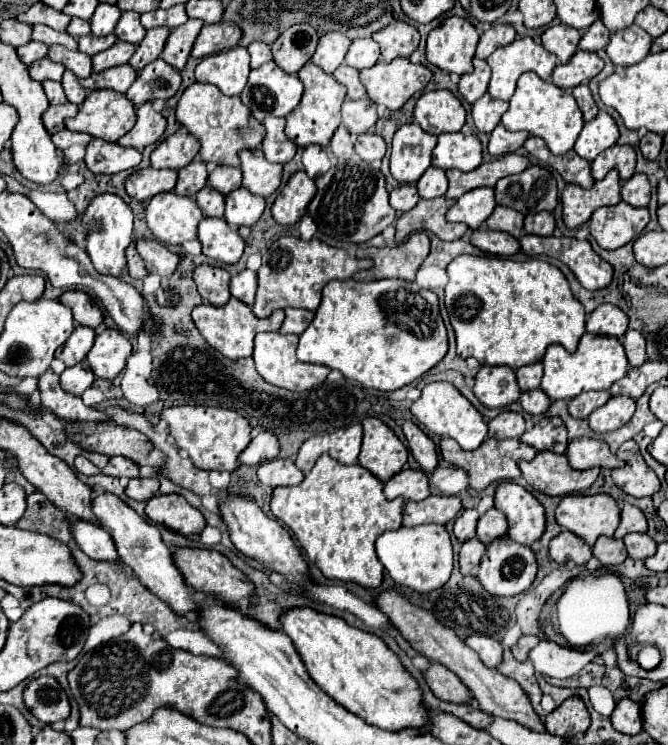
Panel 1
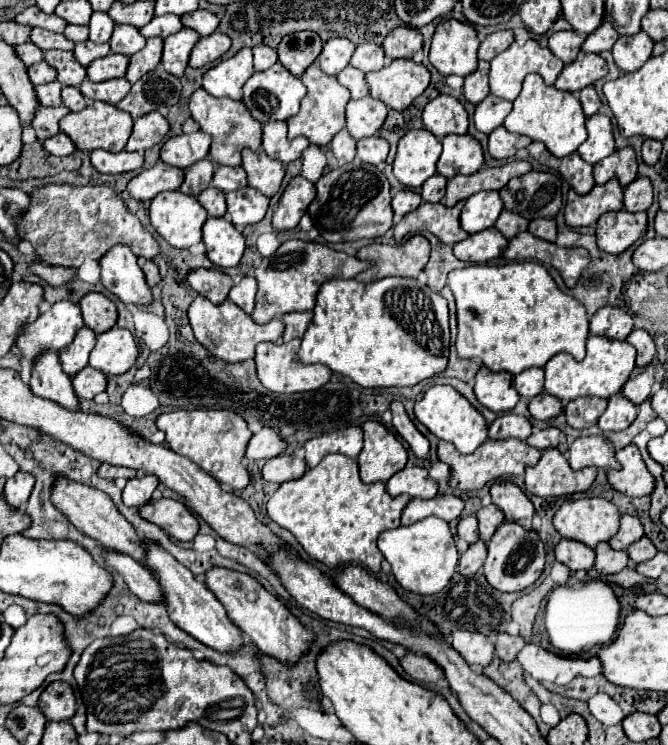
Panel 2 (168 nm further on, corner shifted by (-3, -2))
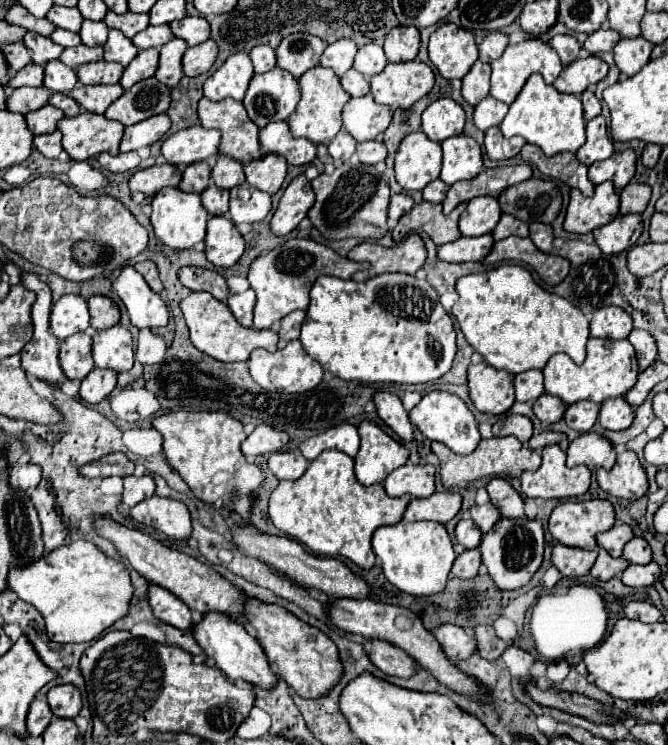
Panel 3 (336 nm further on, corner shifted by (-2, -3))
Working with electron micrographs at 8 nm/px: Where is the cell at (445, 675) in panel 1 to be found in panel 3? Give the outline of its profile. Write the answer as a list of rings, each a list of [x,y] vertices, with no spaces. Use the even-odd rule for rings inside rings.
[[[371,641],[369,659],[387,675],[411,677],[417,671],[415,661],[407,653],[385,641]]]

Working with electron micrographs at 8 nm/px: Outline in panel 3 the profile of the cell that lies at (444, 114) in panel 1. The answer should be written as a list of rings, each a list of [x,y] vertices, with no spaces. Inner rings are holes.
[[[437,99],[423,111],[423,133],[431,141],[445,141],[463,131],[465,111],[453,99]]]

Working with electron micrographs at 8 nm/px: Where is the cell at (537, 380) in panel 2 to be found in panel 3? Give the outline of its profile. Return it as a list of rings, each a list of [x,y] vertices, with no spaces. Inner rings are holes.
[[[525,371],[515,375],[515,397],[517,401],[535,401],[543,395],[543,373],[541,371]]]

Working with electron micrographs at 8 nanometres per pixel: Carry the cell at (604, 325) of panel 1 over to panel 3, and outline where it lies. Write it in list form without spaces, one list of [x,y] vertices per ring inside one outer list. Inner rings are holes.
[[[599,307],[591,319],[591,337],[625,339],[633,329],[631,317],[619,307]]]

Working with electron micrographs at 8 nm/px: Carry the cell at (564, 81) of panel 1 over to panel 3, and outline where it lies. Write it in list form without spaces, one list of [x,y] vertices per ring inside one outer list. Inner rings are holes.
[[[589,55],[585,59],[577,59],[571,65],[567,65],[555,79],[553,87],[561,93],[581,95],[589,85],[599,83],[605,75],[607,75],[607,63],[597,55]]]

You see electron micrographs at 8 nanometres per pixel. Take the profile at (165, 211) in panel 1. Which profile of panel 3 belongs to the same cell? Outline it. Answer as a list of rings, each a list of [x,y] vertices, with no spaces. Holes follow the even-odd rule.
[[[165,187],[165,189],[161,189],[153,197],[151,207],[153,207],[153,213],[151,213],[153,231],[171,249],[189,249],[195,243],[205,239],[205,223],[209,219],[209,213],[201,205],[199,195],[195,195],[195,193],[183,193],[177,187]]]

